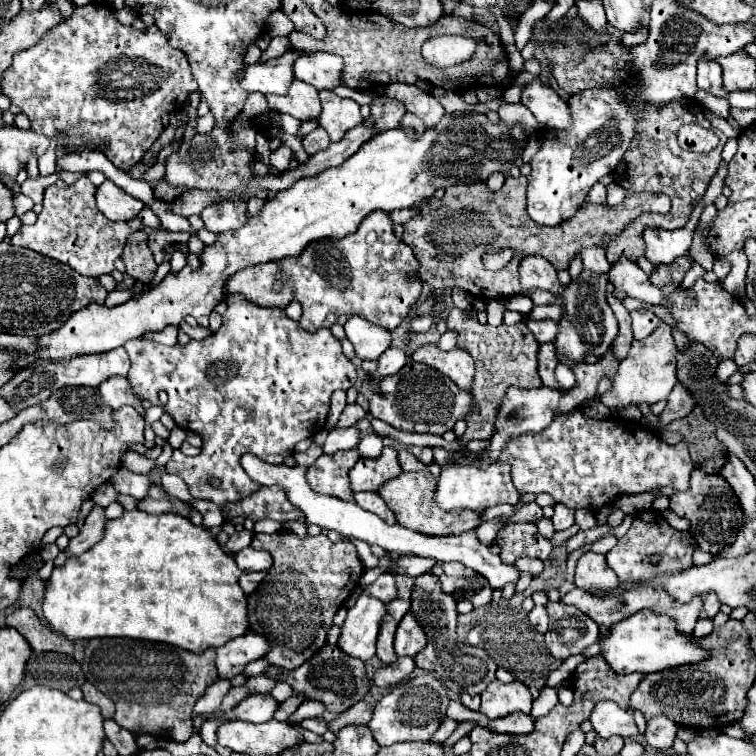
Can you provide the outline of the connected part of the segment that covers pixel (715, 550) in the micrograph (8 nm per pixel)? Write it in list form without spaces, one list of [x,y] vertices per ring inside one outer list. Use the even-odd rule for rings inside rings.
[[[695,470],[691,474],[691,488],[687,492],[675,492],[671,498],[671,510],[691,522],[689,534],[695,536],[701,550],[717,556],[725,546],[729,546],[739,528],[745,522],[745,514],[739,506],[737,496],[733,494],[727,480],[719,474],[705,474],[703,470]]]

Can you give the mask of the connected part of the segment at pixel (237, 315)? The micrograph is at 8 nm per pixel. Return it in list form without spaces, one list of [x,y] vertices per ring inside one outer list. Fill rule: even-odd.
[[[227,294],[225,302],[227,312],[223,314],[221,328],[201,342],[191,340],[185,346],[163,346],[147,338],[135,338],[125,344],[125,350],[131,358],[127,378],[135,394],[139,394],[141,400],[149,400],[157,406],[157,390],[165,390],[169,394],[165,412],[177,422],[177,426],[203,438],[201,454],[195,458],[173,450],[165,472],[181,476],[193,498],[211,500],[217,506],[235,502],[259,488],[253,480],[249,480],[249,476],[245,476],[239,464],[239,458],[245,452],[253,452],[269,464],[281,464],[293,454],[299,440],[315,436],[325,428],[331,394],[339,388],[347,390],[357,382],[357,370],[353,362],[345,358],[341,342],[329,330],[309,334],[299,326],[299,322],[287,318],[283,308],[261,308],[243,300],[241,294]],[[213,478],[221,480],[221,488],[211,486]]]

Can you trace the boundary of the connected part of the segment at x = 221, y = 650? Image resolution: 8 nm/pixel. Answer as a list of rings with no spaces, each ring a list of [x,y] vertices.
[[[251,630],[241,638],[233,638],[217,648],[217,672],[221,678],[231,680],[237,674],[243,674],[249,662],[263,658],[265,652],[269,652],[269,642],[265,636]]]

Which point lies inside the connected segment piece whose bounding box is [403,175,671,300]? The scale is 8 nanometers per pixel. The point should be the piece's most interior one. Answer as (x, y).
(449, 236)

